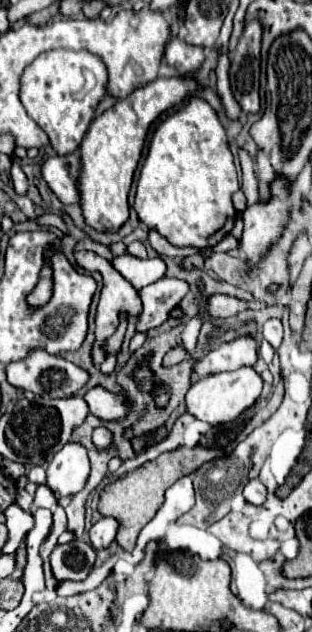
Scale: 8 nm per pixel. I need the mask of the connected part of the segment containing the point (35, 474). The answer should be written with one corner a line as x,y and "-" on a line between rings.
34,466
26,476
22,476
22,478
18,480
18,486
20,486
20,488
24,488
24,486
26,486
26,482
44,484
44,482
46,482
46,470
44,470
42,466

